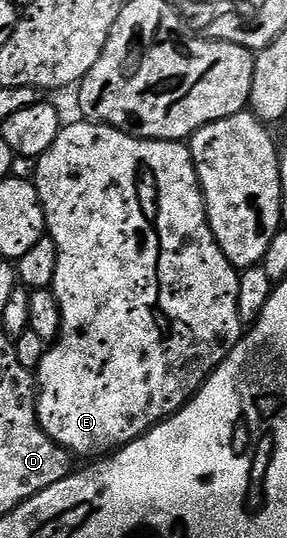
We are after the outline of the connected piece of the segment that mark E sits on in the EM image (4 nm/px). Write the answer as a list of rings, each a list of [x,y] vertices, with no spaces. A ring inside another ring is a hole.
[[[79,122],[69,127],[68,124],[61,126],[54,145],[50,145],[50,149],[46,149],[46,153],[34,163],[34,182],[42,201],[44,225],[57,246],[57,271],[50,289],[55,293],[60,306],[60,335],[45,350],[38,368],[36,412],[44,432],[73,456],[104,457],[134,442],[156,424],[172,418],[199,391],[220,362],[240,344],[242,324],[238,313],[238,285],[241,272],[232,266],[216,243],[208,224],[208,210],[204,204],[204,195],[200,192],[192,152],[183,142],[137,139],[135,135],[128,135],[116,127],[107,127],[105,123]]]

